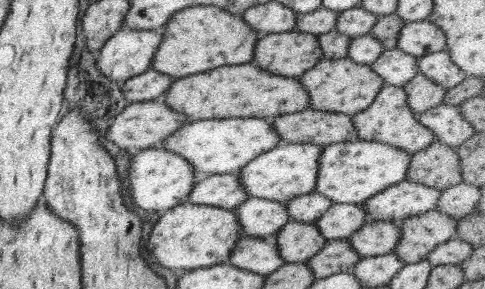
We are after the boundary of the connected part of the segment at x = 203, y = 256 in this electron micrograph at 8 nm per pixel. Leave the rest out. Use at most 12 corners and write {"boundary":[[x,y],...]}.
{"boundary":[[185,202],[159,213],[145,250],[180,273],[226,263],[233,210]]}

